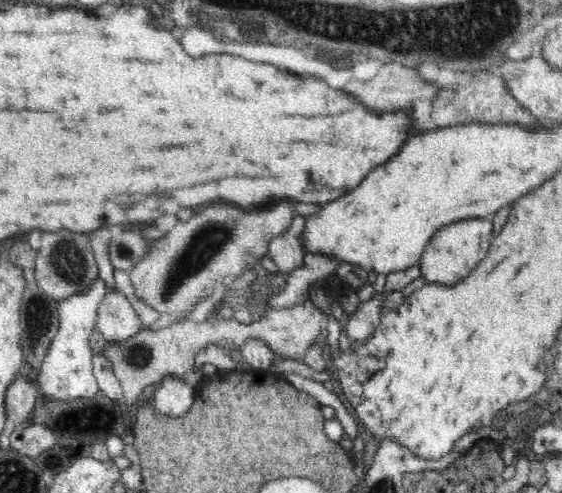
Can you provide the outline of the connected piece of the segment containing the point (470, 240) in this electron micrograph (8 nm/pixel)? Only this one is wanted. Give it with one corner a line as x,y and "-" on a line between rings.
491,217
469,218
442,227
431,237
419,259
421,276
425,278
426,283
451,285
463,281
475,269
475,265
487,255
491,237
493,237

